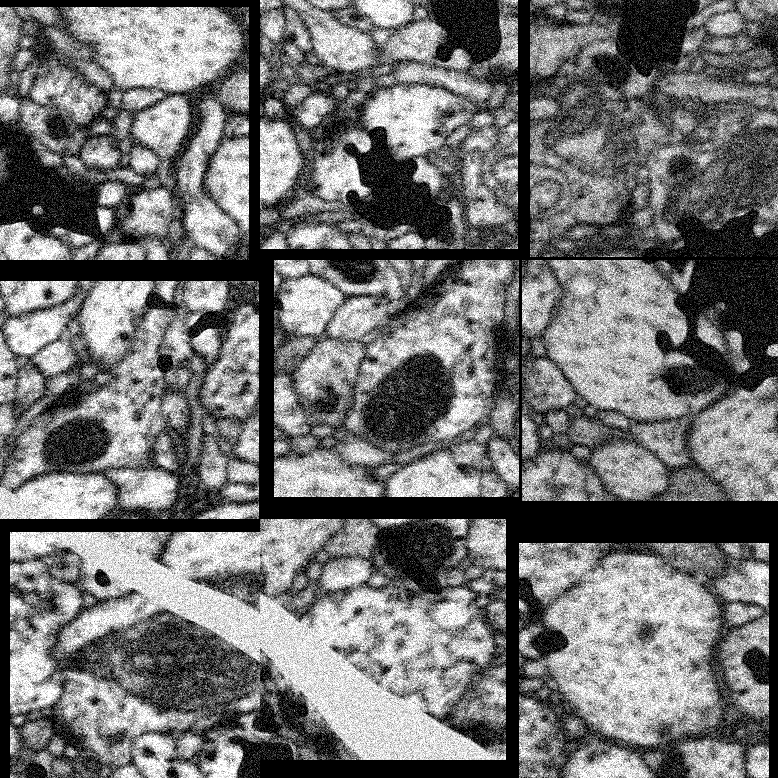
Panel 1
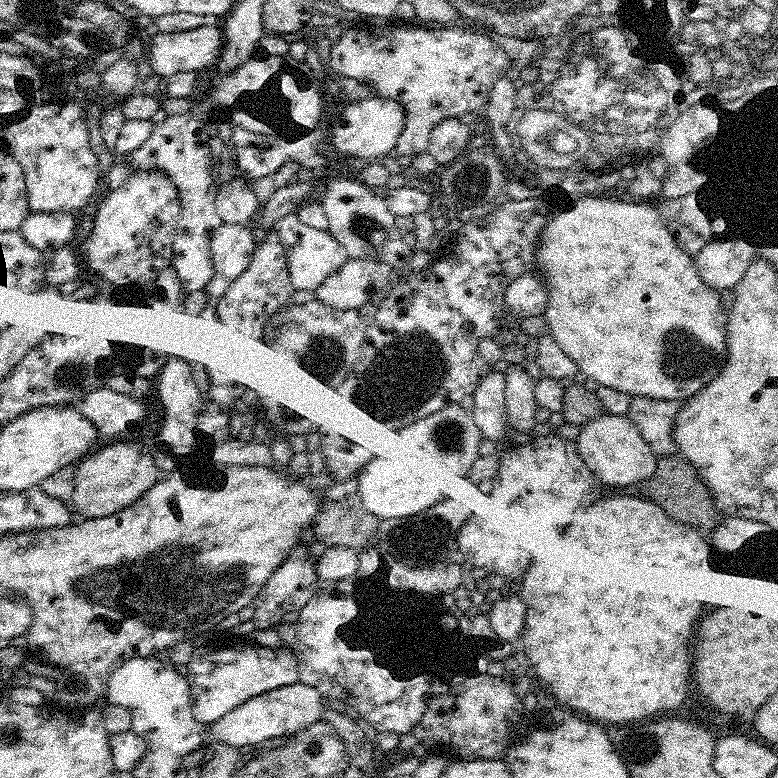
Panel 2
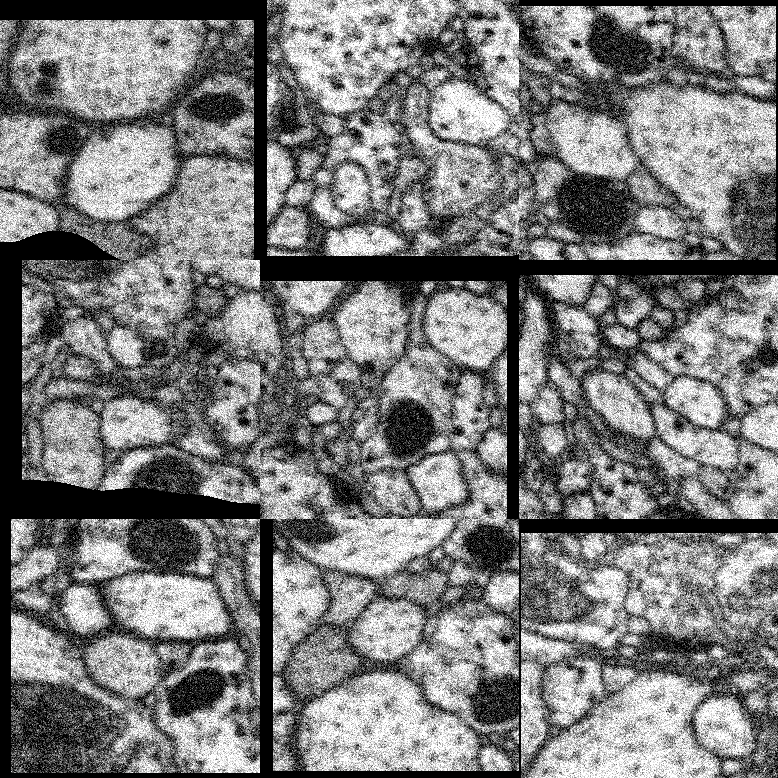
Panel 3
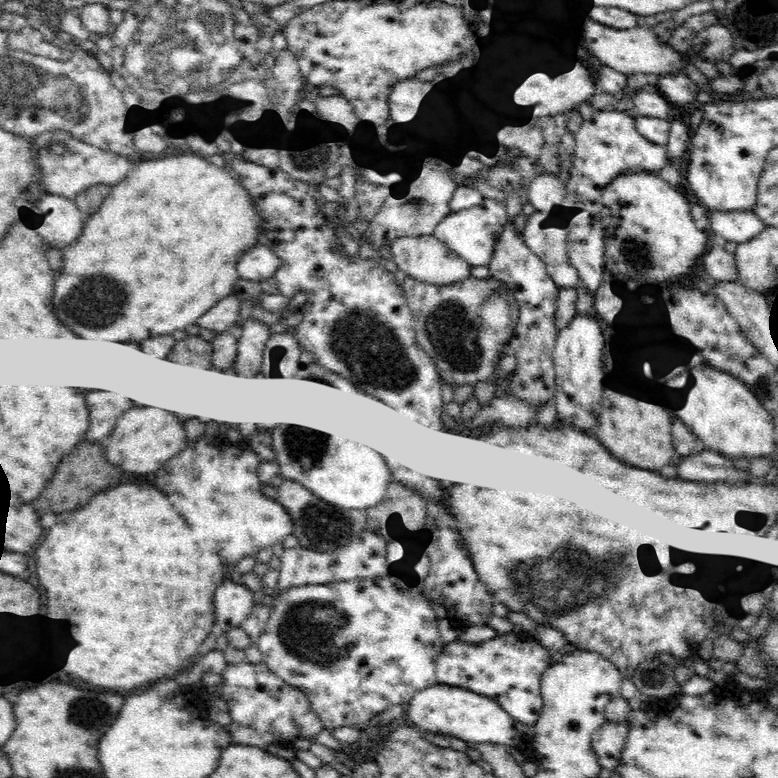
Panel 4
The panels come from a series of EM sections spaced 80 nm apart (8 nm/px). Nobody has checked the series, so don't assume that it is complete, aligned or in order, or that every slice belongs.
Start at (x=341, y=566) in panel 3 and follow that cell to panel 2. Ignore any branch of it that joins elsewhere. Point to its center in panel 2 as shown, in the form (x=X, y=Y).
(x=620, y=296)

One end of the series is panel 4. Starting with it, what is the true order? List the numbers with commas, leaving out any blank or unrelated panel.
4, 2, 1, 3

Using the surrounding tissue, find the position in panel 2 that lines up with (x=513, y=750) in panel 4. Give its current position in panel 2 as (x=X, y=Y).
(x=215, y=751)

